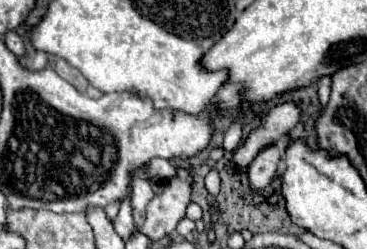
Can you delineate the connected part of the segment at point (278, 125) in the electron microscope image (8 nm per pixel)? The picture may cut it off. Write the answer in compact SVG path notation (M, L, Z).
M282 103L282 105L276 105L264 125L260 125L258 129L254 129L248 139L234 151L234 161L240 169L248 167L254 159L254 155L258 155L258 151L270 143L278 143L282 141L288 131L298 123L300 119L300 109L294 105L294 103Z

